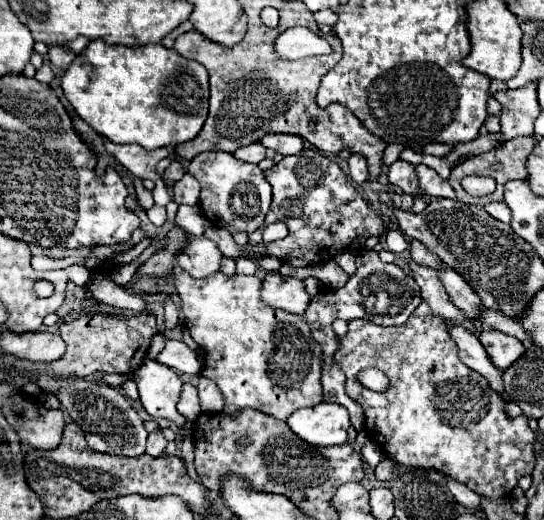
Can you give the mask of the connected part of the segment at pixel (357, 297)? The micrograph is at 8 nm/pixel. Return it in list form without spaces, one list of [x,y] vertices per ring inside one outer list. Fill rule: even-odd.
[[[362,249],[356,255],[356,273],[348,279],[348,283],[342,289],[324,291],[324,293],[316,295],[312,299],[312,303],[308,305],[308,311],[304,313],[304,319],[310,325],[312,339],[316,339],[316,343],[320,343],[320,347],[324,351],[324,359],[326,359],[326,365],[322,369],[324,401],[332,401],[332,403],[344,405],[348,409],[348,413],[350,413],[350,421],[352,421],[356,431],[360,431],[364,427],[364,411],[362,411],[358,401],[348,397],[348,393],[344,389],[346,377],[338,369],[338,365],[334,363],[334,351],[338,350],[338,338],[332,331],[332,321],[334,319],[356,319],[356,317],[362,317],[362,319],[368,319],[368,321],[372,321],[376,325],[384,325],[384,327],[402,325],[404,321],[408,321],[408,317],[412,315],[412,311],[420,303],[422,303],[420,289],[416,287],[416,281],[412,279],[412,275],[408,275],[402,267],[398,267],[394,263],[382,263],[376,251]]]

